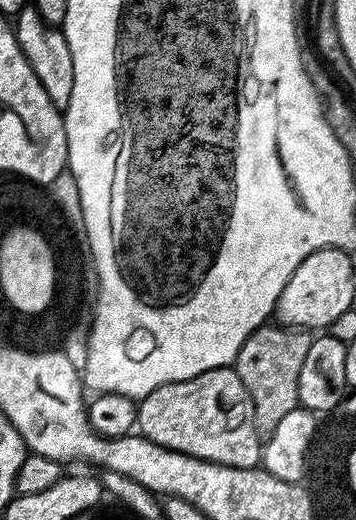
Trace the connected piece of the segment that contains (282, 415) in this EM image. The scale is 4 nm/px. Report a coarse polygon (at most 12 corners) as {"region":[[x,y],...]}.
{"region":[[259,327],[234,369],[267,437],[298,406],[313,336]]}

